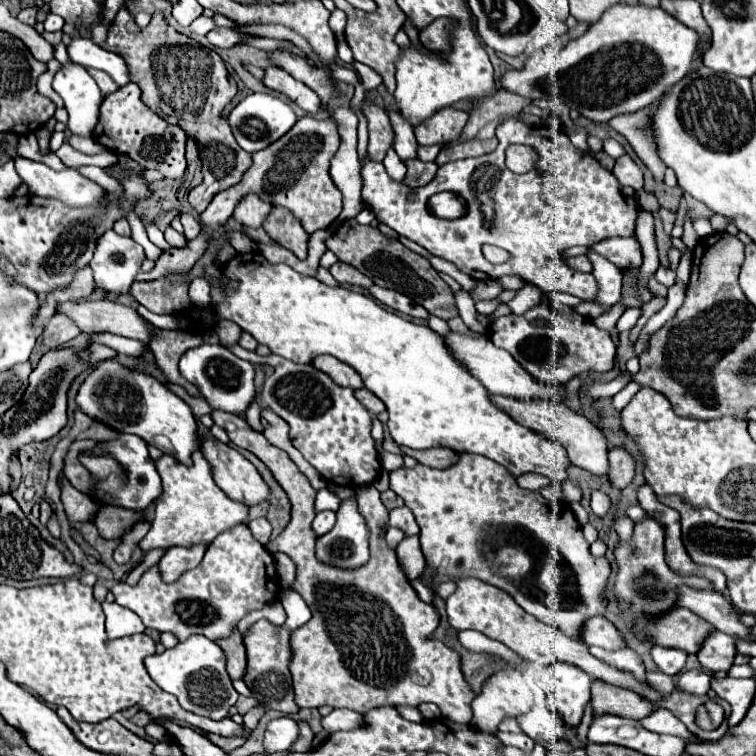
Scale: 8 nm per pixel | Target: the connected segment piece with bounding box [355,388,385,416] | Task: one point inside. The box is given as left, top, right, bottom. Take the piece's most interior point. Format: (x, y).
(366, 398)

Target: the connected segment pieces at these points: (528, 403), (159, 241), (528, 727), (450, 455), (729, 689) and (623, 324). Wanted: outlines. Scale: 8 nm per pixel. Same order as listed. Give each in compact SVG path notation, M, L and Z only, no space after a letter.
M491 394L489 398L499 410L509 414L517 424L527 426L529 430L533 430L537 434L543 434L549 440L553 440L555 444L559 444L561 448L565 448L567 458L573 466L589 470L597 476L607 474L607 470L609 470L609 466L607 466L609 464L609 460L607 460L607 440L601 434L601 430L593 422L589 422L585 416L581 416L581 414L577 414L577 412L569 410L567 406L563 406L559 402L553 402L553 400L541 400L541 398L517 400L517 398L495 396L495 394Z
M143 219L142 221L150 241L163 252L167 251L170 246L165 241L164 234L160 231L158 226L152 222L146 221L145 219Z
M533 706L527 714L517 716L521 732L535 742L555 742L565 738L565 724L547 708Z
M401 448L407 456L413 456L419 464L431 466L431 468L449 468L459 460L459 454L447 448L431 448L431 450L411 450L411 448Z
M713 678L711 688L717 692L719 698L723 698L731 704L731 716L727 718L727 722L731 726L737 726L745 718L751 702L753 702L755 680L753 678L725 678L725 680Z
M629 308L629 310L619 318L617 330L629 330L627 326L635 326L635 322L639 320L639 316L641 316L641 308Z

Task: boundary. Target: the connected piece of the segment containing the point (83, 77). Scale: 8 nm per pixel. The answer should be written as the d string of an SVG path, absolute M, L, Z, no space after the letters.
M61 64L61 70L53 80L53 90L65 100L69 112L67 130L71 134L91 136L103 94L87 70L79 64Z

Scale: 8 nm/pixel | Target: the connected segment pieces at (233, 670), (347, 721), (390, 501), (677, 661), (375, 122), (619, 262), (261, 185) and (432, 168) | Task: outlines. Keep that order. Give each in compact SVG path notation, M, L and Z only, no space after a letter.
M233 628L229 638L221 638L215 640L219 644L219 648L225 654L225 662L227 662L227 674L233 680L241 680L241 676L245 674L245 646L243 646L243 638L239 634L237 628Z
M333 710L329 716L325 716L321 720L321 726L329 734L339 732L339 730L353 730L353 728L361 726L361 714L353 712L353 710Z
M393 490L381 492L381 502L383 502L383 506L385 506L387 510L393 510L393 508L397 508L397 506L403 506L403 500L397 498Z
M653 646L651 656L657 668L669 676L679 674L685 668L685 660L687 660L687 652L673 650L673 648L661 648L661 646Z
M365 98L361 106L365 118L367 118L367 128L369 128L369 158L373 162L381 162L385 152L393 146L393 130L389 124L389 118L385 116L385 110L379 108L373 100Z
M609 238L609 240L597 242L591 248L577 246L577 250L579 254L593 250L599 256L611 260L619 270L627 270L629 266L641 266L641 246L635 238Z
M311 116L299 118L293 126L293 132L289 132L285 140L277 140L277 144L271 144L269 148L251 154L253 164L243 174L241 182L217 194L207 206L207 210L201 214L203 226L207 230L219 230L229 220L233 208L237 206L237 200L245 196L245 192L261 192L261 196L265 196L269 204L291 210L293 216L301 220L305 232L313 234L317 230L327 228L337 220L343 206L343 196L329 176L329 160L335 156L337 148L339 134L331 118L325 118L321 122Z
M407 160L407 174L405 174L405 184L409 188L421 188L425 184L429 184L429 180L433 180L435 172L437 172L437 164L435 162L421 162L421 160Z

